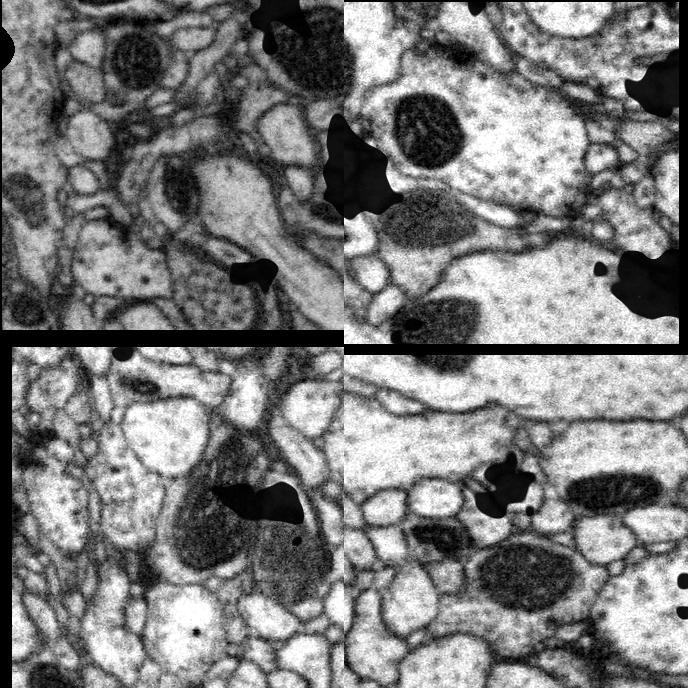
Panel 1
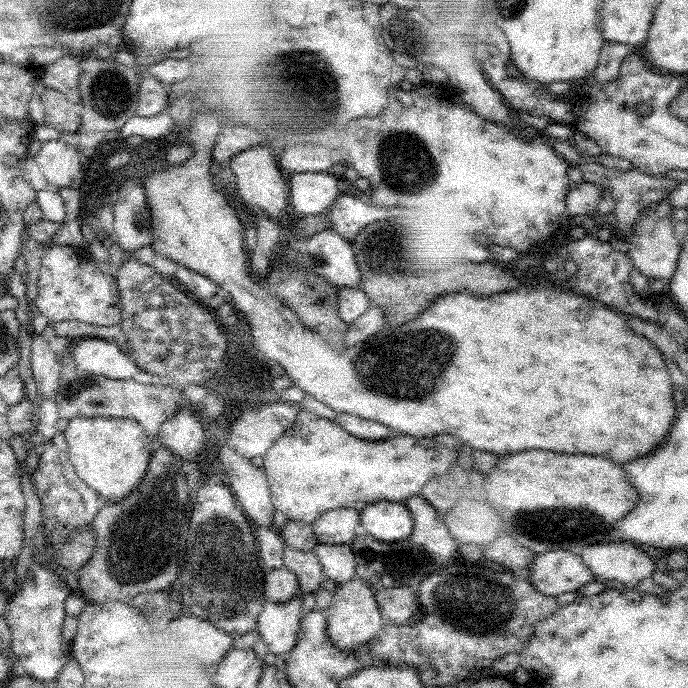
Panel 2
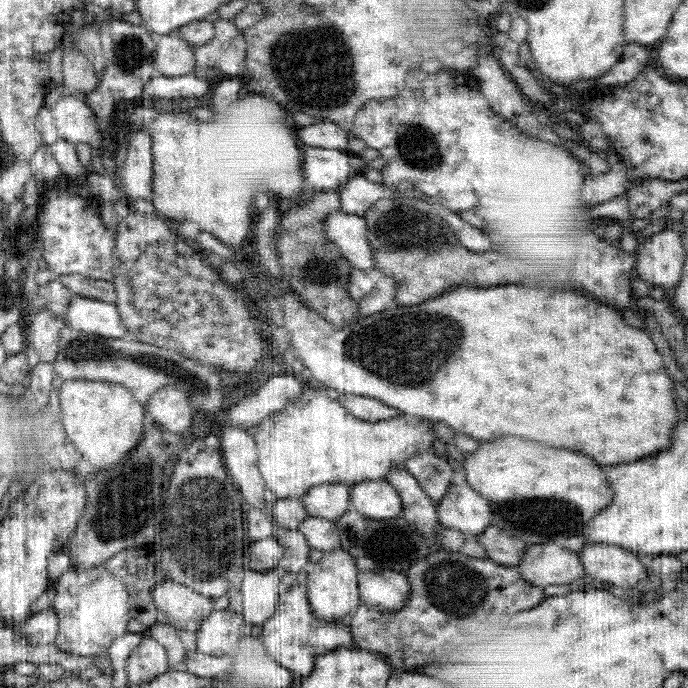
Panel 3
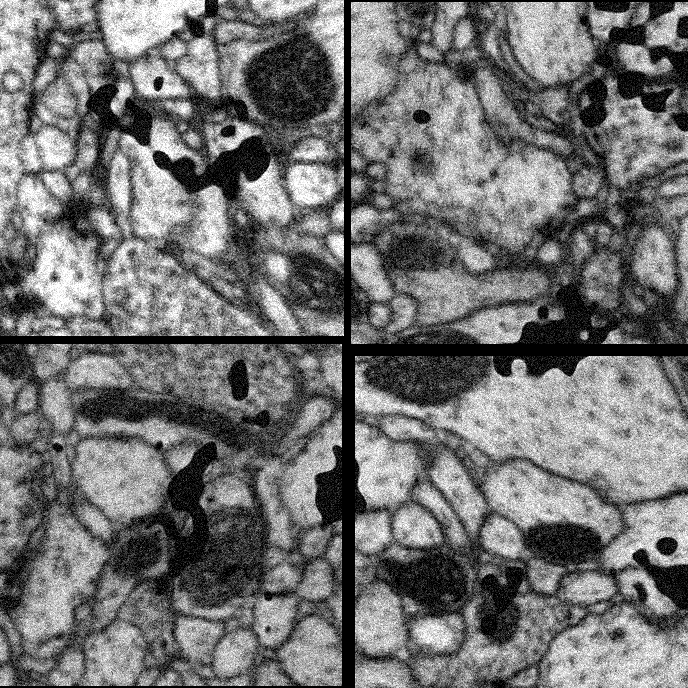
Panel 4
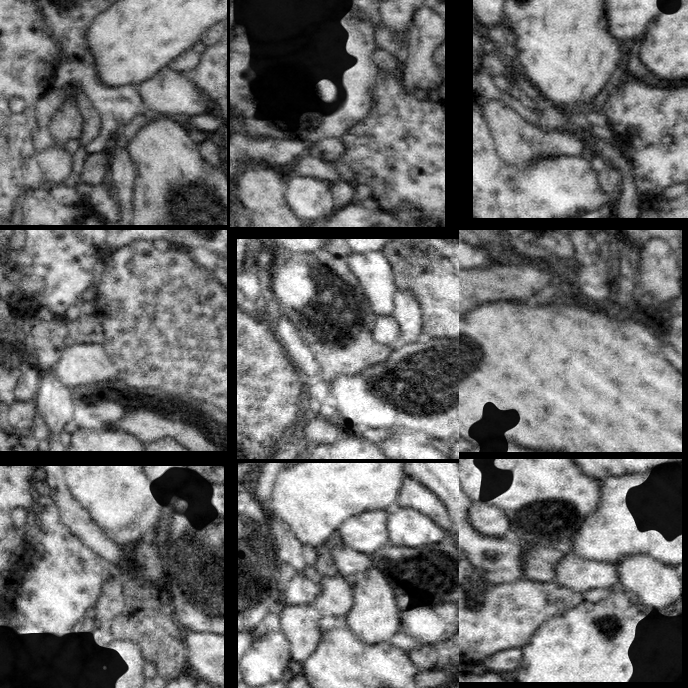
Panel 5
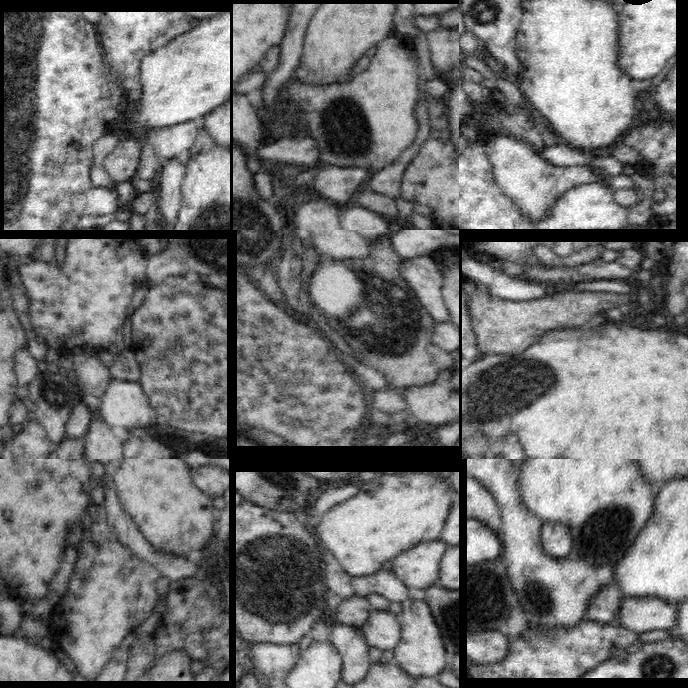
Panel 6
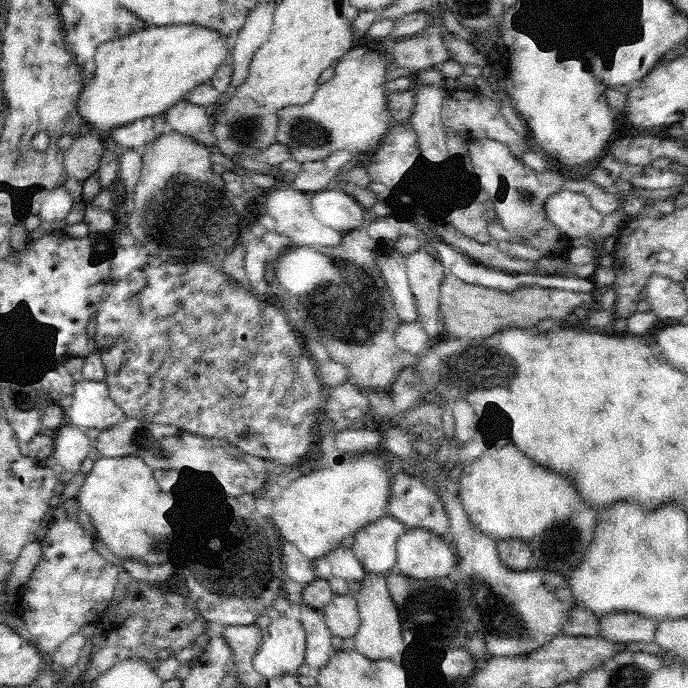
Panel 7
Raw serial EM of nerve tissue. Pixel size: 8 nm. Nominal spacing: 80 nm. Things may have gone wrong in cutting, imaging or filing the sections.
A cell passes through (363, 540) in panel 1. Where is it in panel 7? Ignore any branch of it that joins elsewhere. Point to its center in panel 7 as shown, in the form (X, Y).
(343, 618)

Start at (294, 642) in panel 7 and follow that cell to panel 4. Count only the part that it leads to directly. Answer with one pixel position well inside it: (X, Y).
(233, 655)

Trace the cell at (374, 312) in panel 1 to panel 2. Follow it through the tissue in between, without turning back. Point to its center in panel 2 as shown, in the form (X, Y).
(371, 322)

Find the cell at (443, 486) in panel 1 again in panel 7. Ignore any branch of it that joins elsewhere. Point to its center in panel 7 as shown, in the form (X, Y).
(418, 555)

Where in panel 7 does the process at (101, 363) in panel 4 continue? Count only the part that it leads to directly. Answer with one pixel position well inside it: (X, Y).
(93, 409)

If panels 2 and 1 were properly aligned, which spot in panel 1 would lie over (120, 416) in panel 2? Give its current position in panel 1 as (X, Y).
(179, 404)

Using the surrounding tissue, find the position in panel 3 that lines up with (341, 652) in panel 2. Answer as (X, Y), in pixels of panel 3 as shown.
(315, 625)

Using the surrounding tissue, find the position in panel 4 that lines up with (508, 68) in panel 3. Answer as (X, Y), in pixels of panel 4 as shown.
(494, 54)

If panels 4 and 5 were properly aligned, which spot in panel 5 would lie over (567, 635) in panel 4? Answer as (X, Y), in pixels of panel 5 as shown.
(552, 620)

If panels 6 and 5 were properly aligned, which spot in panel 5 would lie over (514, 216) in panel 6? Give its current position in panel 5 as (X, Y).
(504, 187)

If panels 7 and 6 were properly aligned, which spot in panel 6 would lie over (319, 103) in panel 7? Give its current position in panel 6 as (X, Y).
(361, 92)

